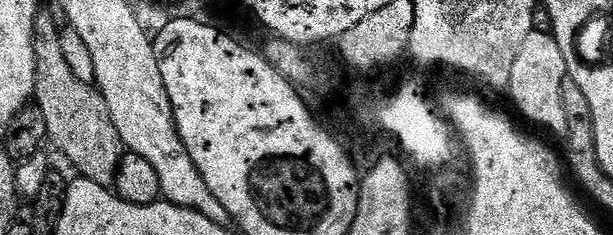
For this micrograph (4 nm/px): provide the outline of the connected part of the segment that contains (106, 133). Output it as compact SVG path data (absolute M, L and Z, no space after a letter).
M41 34L36 40L36 94L35 106L39 107L46 119L46 129L50 143L57 147L85 179L93 179L98 185L111 188L116 182L116 170L121 157L126 153L124 142L120 139L118 129L114 127L114 117L110 117L110 109L106 109L106 101L92 83L78 81L77 75L66 63L65 54L60 44L60 35Z

